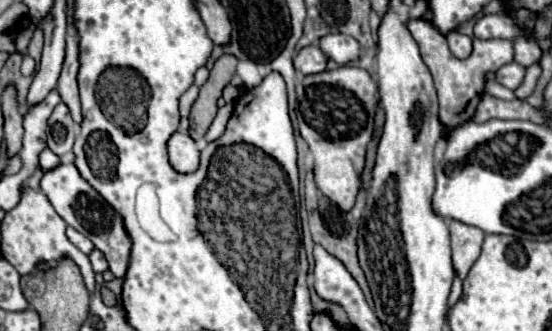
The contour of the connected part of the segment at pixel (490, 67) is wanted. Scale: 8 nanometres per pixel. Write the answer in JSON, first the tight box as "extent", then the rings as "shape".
{"extent":[409,18,513,132],"shape":[[[421,18],[411,20],[409,32],[413,34],[415,42],[419,44],[421,58],[433,74],[435,88],[439,94],[439,120],[445,126],[445,130],[451,132],[457,124],[463,124],[465,120],[473,118],[473,112],[483,96],[487,72],[497,72],[501,66],[513,62],[513,40],[501,40],[501,38],[473,40],[473,52],[465,60],[457,60],[451,54],[445,36],[431,22],[421,20]]]}

